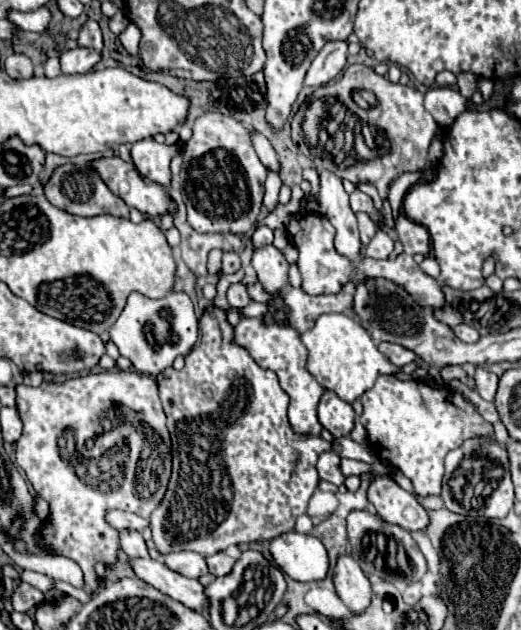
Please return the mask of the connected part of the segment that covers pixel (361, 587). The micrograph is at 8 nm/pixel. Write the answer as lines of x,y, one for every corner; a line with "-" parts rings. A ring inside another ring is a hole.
346,554
338,558
334,568
334,584
340,600
354,614
362,614
370,606
370,596
372,596
370,582
352,556

